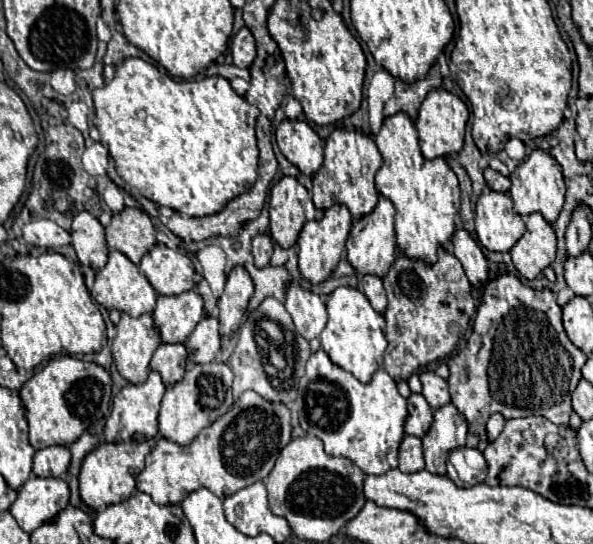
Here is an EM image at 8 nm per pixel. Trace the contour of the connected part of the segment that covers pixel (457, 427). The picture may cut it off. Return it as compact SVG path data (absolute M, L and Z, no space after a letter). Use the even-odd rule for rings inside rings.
M447 403L433 411L433 423L423 437L423 455L425 469L435 475L445 475L445 463L453 449L465 445L467 421L455 409L453 403Z

